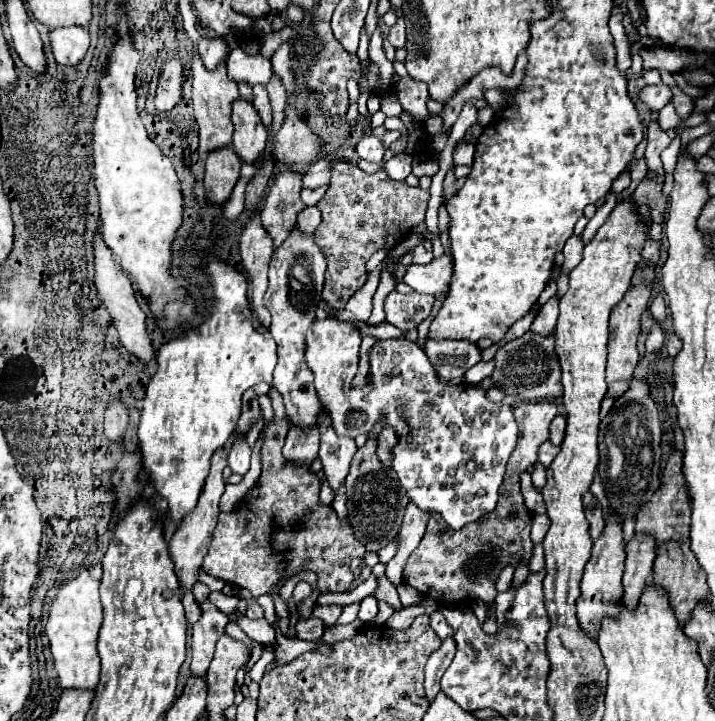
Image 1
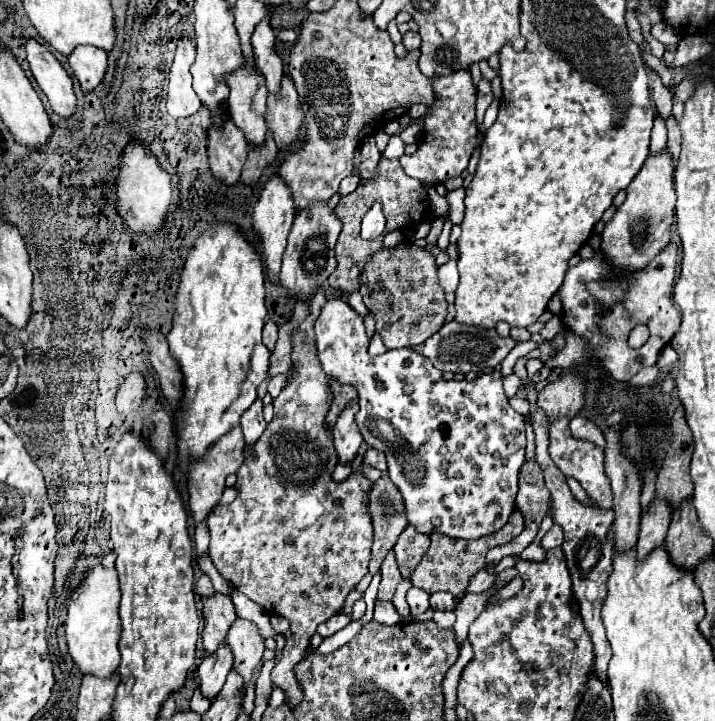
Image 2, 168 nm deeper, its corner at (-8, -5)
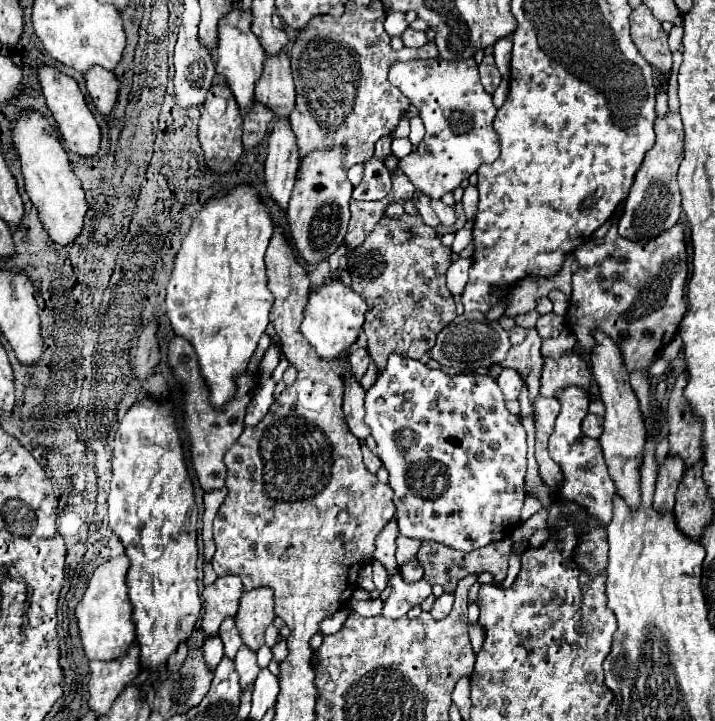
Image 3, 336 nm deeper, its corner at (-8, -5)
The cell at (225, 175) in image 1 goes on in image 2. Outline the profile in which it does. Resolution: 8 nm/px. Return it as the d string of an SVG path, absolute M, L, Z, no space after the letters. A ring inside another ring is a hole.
M226 119L222 129L224 131L210 127L208 131L208 163L216 179L234 185L248 157L248 141L232 119Z

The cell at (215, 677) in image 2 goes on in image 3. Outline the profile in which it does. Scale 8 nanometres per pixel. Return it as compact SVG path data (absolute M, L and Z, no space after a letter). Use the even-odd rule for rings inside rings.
M228 617L224 619L224 623L220 625L220 631L218 635L222 637L224 641L224 651L230 659L236 657L236 651L240 649L240 631L236 631L236 623L234 623L234 617Z

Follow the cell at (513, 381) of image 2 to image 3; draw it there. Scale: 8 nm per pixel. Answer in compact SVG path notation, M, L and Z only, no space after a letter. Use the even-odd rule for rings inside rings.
M502 369L500 377L496 379L506 401L512 401L512 399L518 399L520 395L520 389L522 389L522 379L520 379L520 373L512 371L512 369Z

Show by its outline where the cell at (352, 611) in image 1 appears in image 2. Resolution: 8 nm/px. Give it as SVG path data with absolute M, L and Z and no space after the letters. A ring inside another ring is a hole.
M390 551L382 563L382 581L380 581L380 589L378 589L378 597L376 601L392 601L394 591L398 587L398 583L402 581L394 553Z

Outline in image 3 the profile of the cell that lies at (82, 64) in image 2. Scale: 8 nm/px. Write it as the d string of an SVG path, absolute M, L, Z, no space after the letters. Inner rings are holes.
M92 67L86 73L86 89L88 89L96 109L104 117L108 117L118 101L118 89L120 89L120 83L114 77L114 73L104 71L102 67Z

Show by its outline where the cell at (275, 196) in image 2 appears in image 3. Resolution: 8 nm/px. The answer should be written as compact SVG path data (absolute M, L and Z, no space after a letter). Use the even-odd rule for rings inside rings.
M278 117L268 137L266 189L282 209L288 207L298 167L300 167L300 153L296 147L296 135L290 127L288 117Z

